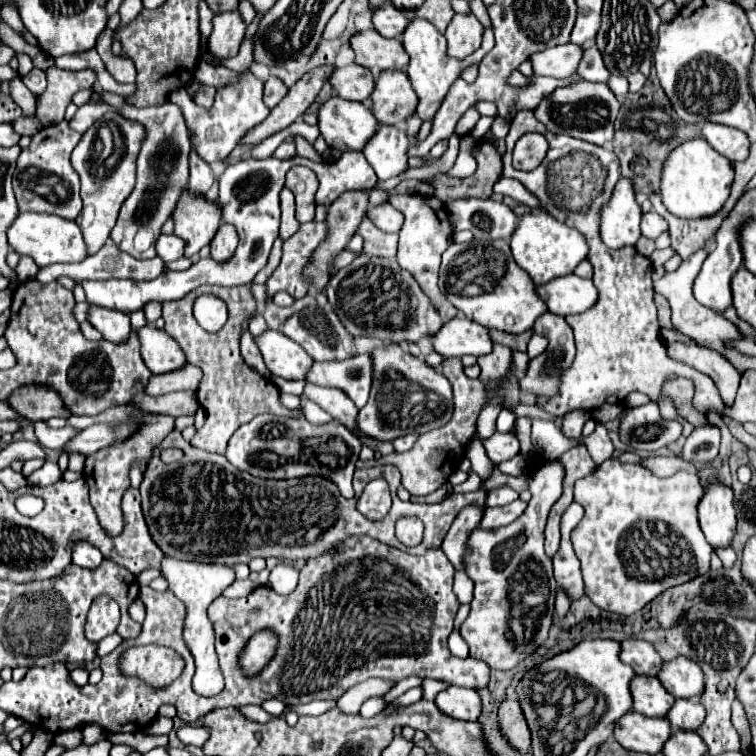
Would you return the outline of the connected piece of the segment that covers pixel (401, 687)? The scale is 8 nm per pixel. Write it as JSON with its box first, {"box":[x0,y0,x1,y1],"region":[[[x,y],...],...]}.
{"box":[383,677,424,703],"region":[[[409,677],[398,682],[388,693],[383,695],[383,699],[386,703],[392,702],[395,698],[404,694],[407,690],[418,687],[422,684],[424,679],[417,677]]]}

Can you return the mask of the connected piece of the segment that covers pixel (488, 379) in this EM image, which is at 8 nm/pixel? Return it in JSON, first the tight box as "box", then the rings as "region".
{"box":[477,344,511,388],"region":[[[493,344],[493,350],[489,354],[477,358],[477,364],[481,366],[479,378],[485,378],[485,384],[493,388],[493,382],[497,382],[497,378],[503,378],[505,370],[511,366],[511,348]]]}

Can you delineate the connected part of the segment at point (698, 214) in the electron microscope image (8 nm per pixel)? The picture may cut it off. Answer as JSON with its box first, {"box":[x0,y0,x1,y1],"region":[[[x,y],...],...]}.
{"box":[661,138,733,218],"region":[[[703,138],[687,140],[677,146],[663,164],[661,198],[665,208],[679,218],[707,218],[717,214],[727,202],[733,178],[733,164],[715,152]]]}

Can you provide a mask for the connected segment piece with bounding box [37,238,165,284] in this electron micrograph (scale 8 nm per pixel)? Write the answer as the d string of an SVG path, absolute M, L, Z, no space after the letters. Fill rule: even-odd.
M109 238L109 242L105 242L105 246L97 254L81 262L81 266L61 266L61 264L43 266L37 272L37 280L41 284L53 282L57 276L95 278L95 280L109 280L109 278L153 280L163 272L163 266L165 262L161 258L135 260L133 256L117 250L115 242Z

